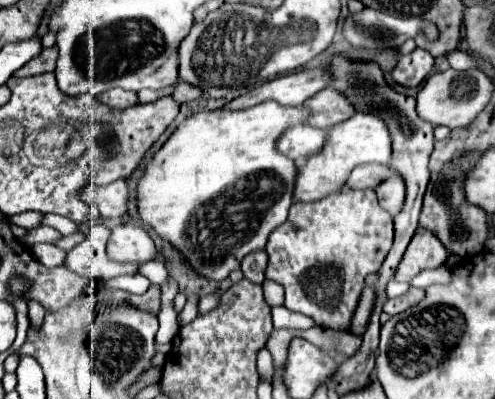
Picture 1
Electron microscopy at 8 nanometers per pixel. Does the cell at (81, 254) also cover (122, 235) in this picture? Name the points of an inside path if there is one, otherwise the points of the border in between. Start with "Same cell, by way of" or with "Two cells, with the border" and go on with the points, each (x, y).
Two cells, with the border (107, 235), (106, 253), (112, 261), (123, 264), (141, 264)

